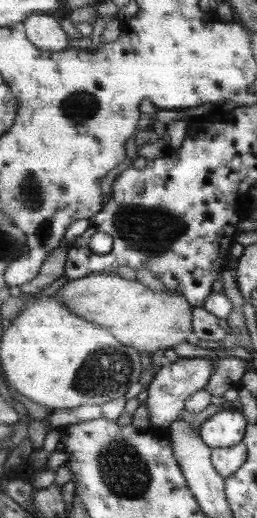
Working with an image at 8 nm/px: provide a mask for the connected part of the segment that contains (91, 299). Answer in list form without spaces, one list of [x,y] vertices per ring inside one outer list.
[[[94,273],[77,280],[67,280],[57,293],[69,311],[104,327],[117,342],[135,347],[138,351],[153,353],[163,350],[170,353],[174,344],[183,342],[185,337],[192,334],[192,304],[179,291],[155,293],[140,282],[123,279],[116,273]]]

